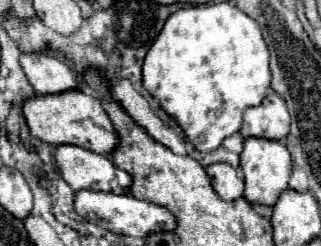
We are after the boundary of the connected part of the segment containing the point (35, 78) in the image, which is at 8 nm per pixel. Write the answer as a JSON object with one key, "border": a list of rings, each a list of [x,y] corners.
{"border":[[[24,52],[20,54],[20,66],[36,94],[58,94],[78,86],[76,74],[64,62],[48,54]]]}

